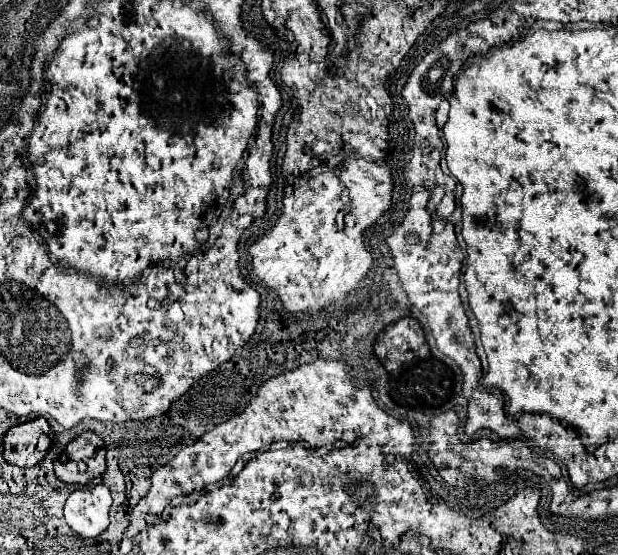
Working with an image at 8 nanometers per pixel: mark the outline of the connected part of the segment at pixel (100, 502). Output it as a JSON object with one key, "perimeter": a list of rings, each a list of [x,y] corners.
{"perimeter":[[[105,485],[77,489],[65,503],[65,521],[81,537],[97,537],[109,525],[111,493]]]}

